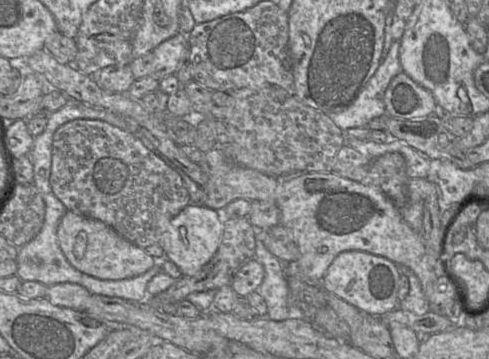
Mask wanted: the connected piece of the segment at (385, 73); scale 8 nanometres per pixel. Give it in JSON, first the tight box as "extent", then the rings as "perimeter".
{"extent":[327,42,402,131],"perimeter":[[[394,42],[391,45],[388,53],[382,57],[376,72],[369,79],[357,98],[349,106],[340,112],[327,114],[343,131],[347,130],[348,128],[365,127],[371,119],[386,115],[384,104],[385,90],[387,89],[391,80],[402,71],[399,59],[399,49],[400,42]]]}

